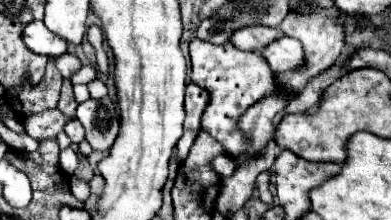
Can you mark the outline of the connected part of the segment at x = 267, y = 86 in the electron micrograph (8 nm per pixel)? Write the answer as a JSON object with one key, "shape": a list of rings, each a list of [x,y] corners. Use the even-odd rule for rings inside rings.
{"shape":[[[194,38],[190,42],[190,60],[192,82],[210,92],[210,102],[202,116],[202,130],[214,136],[226,148],[228,156],[238,156],[238,152],[246,148],[246,138],[238,130],[236,122],[246,112],[248,106],[276,92],[274,74],[258,52],[242,52],[234,48],[230,42],[216,46],[212,42],[202,42],[200,38]]]}

